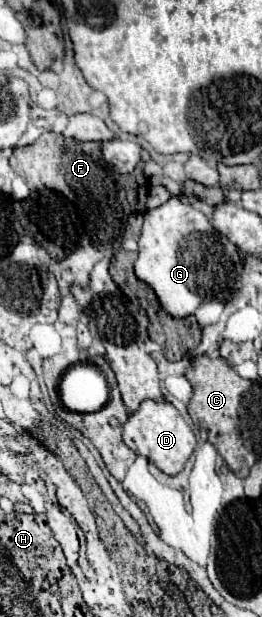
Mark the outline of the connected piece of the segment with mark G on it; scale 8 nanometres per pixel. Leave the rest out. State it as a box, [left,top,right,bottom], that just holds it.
[135,197,239,317]

